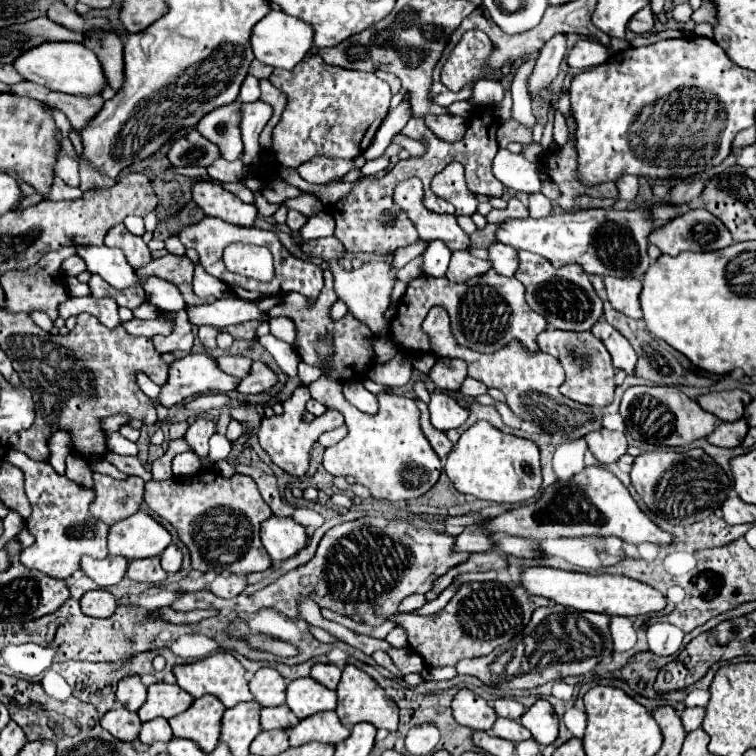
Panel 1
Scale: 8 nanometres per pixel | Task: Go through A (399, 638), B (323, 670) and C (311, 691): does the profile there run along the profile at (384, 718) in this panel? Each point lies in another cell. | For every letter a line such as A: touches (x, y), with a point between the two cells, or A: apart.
A: apart
B: touches (340, 679)
C: touches (336, 700)

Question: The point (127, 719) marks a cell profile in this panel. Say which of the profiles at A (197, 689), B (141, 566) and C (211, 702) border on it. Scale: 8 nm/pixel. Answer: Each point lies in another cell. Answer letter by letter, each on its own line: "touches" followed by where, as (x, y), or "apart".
A: apart
B: apart
C: apart

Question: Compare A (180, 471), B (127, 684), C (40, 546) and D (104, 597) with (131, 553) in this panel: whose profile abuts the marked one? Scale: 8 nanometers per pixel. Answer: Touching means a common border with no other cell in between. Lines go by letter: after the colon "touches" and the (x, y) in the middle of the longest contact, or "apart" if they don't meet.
A: apart
B: apart
C: touches (107, 540)
D: apart

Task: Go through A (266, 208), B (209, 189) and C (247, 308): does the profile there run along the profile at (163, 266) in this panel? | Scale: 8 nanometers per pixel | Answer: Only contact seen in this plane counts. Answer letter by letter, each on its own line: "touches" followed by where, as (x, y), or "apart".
A: apart
B: apart
C: touches (195, 304)

